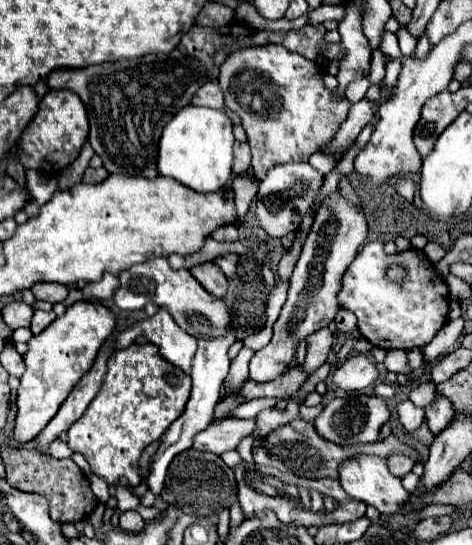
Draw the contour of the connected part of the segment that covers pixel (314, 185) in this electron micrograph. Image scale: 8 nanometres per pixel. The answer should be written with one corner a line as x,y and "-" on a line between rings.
287,163
269,169
267,177
259,183
259,193
257,193
259,225
271,237
285,237
289,231
295,231
301,223
301,213
307,211
307,207
311,207
321,179
323,175
317,173
309,163

